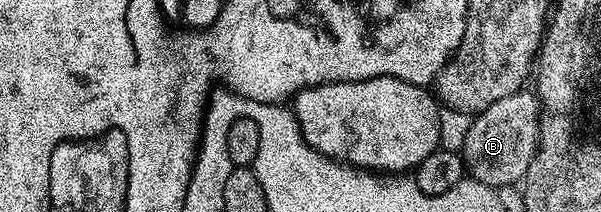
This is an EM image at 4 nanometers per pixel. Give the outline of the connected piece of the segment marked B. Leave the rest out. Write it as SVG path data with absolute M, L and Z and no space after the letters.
M532 92L511 94L502 100L494 100L484 110L479 111L472 118L462 147L462 159L470 177L482 184L497 188L512 186L515 182L517 185L523 179L538 145L538 123L541 113L540 99Z

